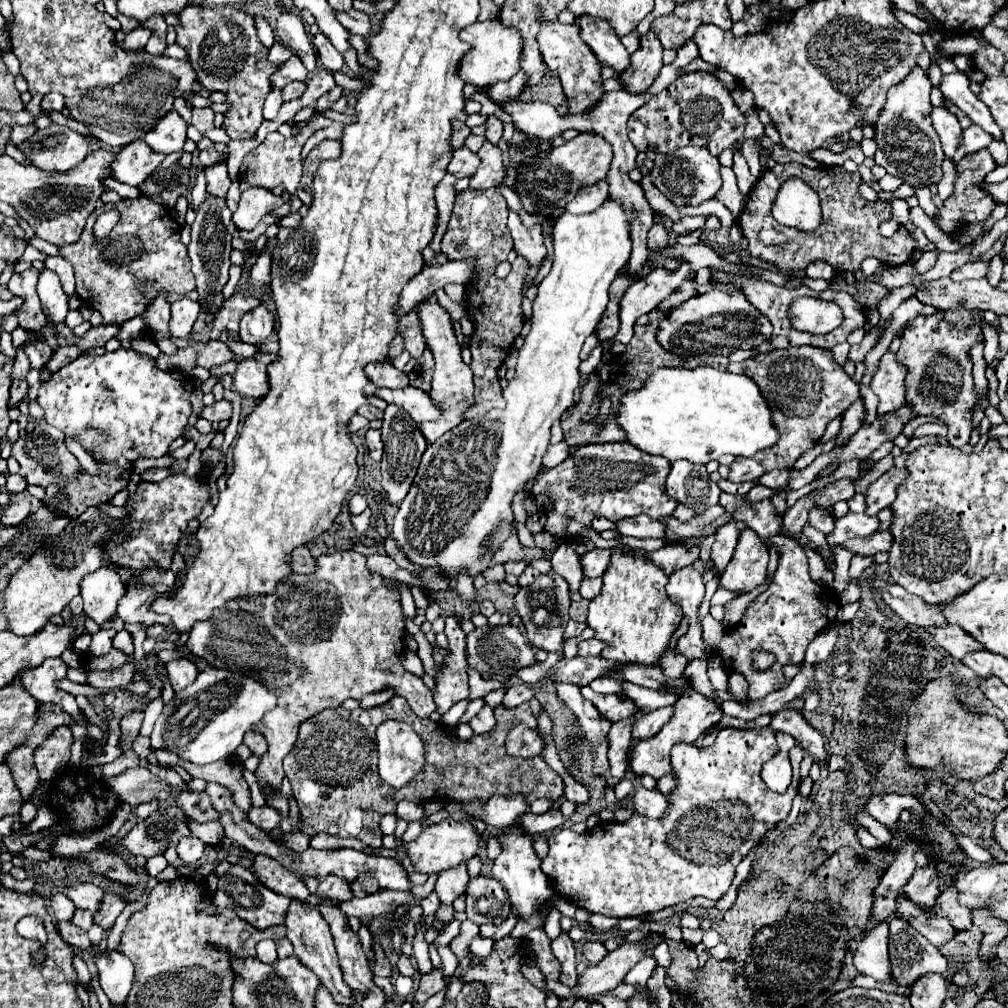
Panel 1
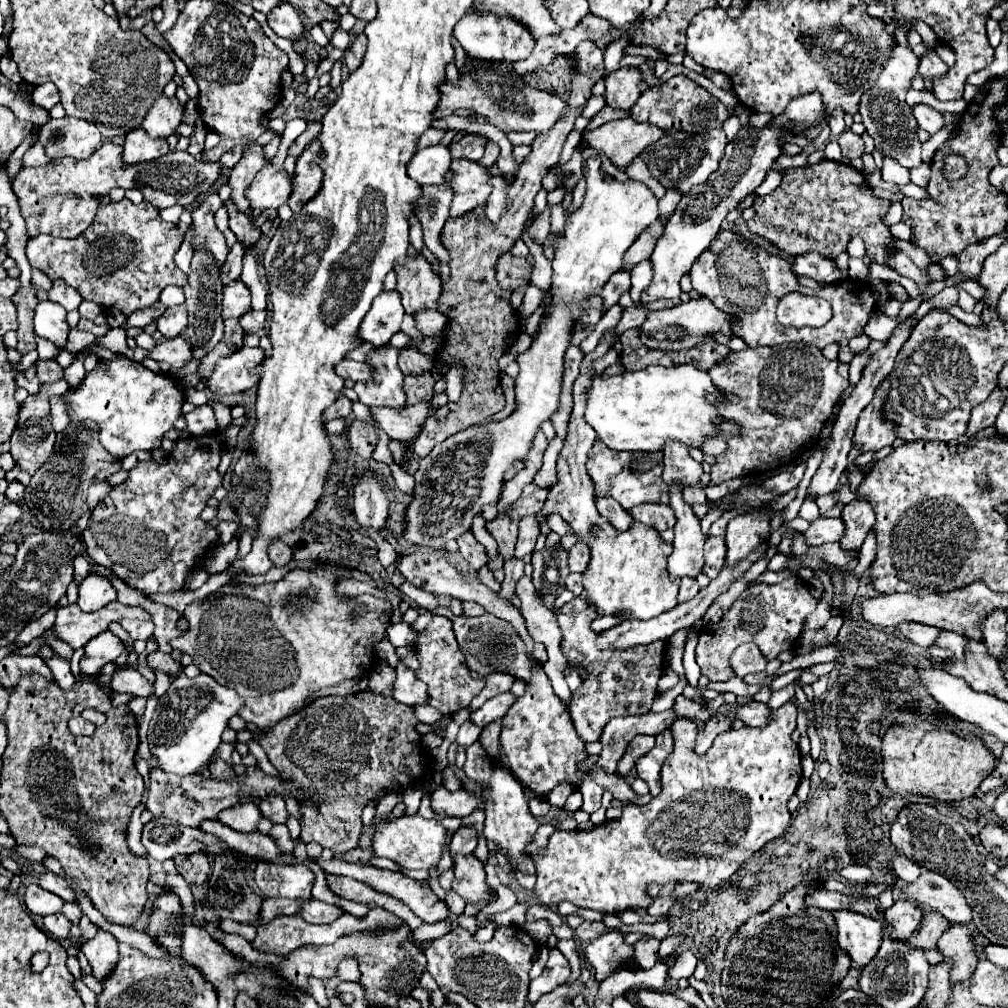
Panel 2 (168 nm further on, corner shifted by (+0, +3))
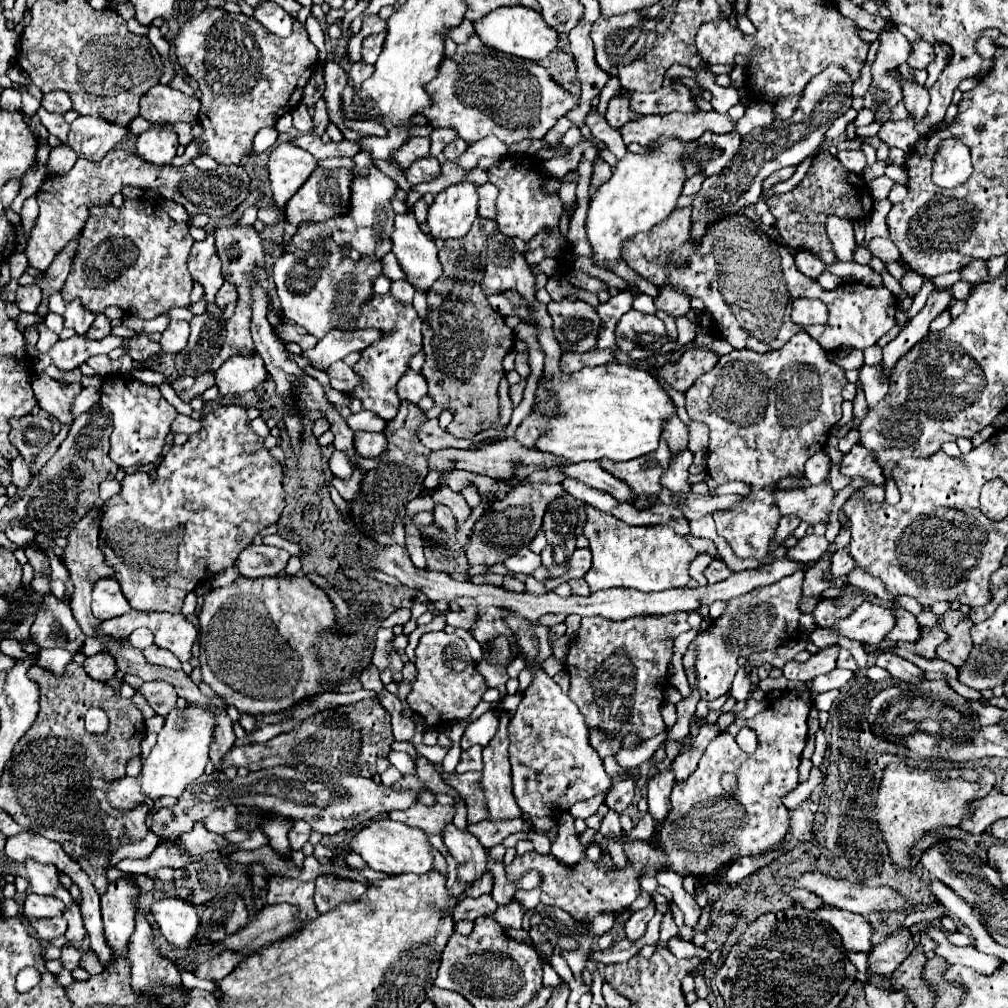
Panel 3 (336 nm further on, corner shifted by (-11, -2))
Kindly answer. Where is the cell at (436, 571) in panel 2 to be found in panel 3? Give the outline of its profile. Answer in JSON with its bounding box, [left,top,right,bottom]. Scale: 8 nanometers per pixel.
[506,616,612,816]

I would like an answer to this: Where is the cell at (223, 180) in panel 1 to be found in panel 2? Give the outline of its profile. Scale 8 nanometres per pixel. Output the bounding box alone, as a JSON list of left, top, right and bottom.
[193,193,229,265]

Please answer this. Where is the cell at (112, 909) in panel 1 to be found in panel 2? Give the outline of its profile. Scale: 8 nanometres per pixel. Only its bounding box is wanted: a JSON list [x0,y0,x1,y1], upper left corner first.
[79,917,97,943]

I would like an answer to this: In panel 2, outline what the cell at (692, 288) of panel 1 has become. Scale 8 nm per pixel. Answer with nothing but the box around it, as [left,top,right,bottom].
[617,307,649,333]

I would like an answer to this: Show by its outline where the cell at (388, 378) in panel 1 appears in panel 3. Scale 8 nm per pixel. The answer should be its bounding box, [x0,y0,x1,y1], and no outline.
[326,360,360,392]

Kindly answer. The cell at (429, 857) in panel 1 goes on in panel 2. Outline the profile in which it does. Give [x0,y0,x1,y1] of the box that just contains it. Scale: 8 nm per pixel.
[373,813,445,869]

